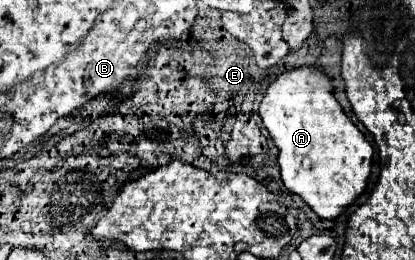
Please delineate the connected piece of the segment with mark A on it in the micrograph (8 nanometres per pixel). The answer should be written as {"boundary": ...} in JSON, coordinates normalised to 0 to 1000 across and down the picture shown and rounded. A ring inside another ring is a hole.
{"boundary":[[[720,254],[672,285],[634,369],[624,446],[672,569],[687,723],[725,754],[773,838],[812,838],[875,738],[894,669],[899,569],[827,431],[778,262]]]}

